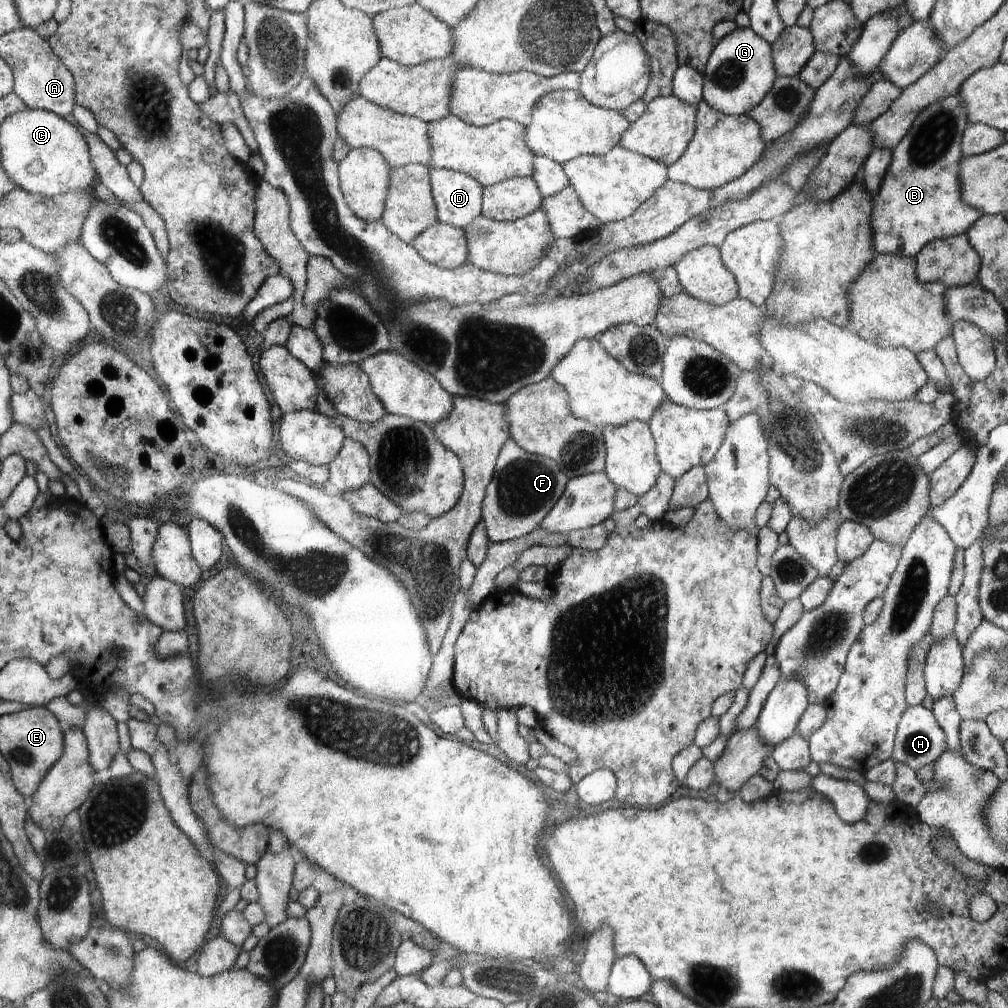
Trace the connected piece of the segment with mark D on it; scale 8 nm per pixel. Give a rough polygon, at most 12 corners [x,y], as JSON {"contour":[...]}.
{"contour":[[431,168],[438,222],[465,229],[482,214],[484,186]]}

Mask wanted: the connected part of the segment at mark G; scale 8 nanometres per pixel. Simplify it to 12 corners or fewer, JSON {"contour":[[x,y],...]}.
{"contour":[[751,27],[717,41],[703,101],[746,115],[775,84],[771,44]]}

